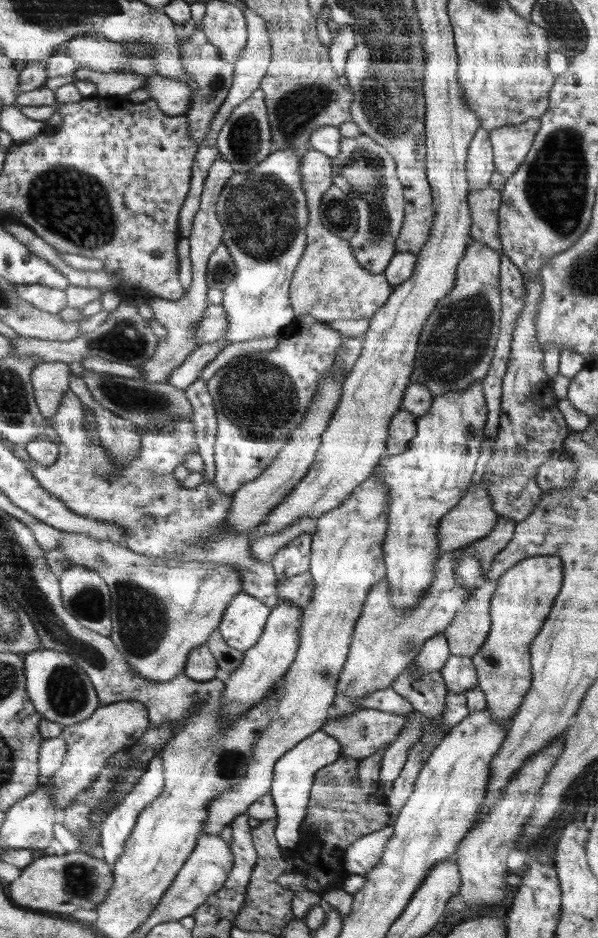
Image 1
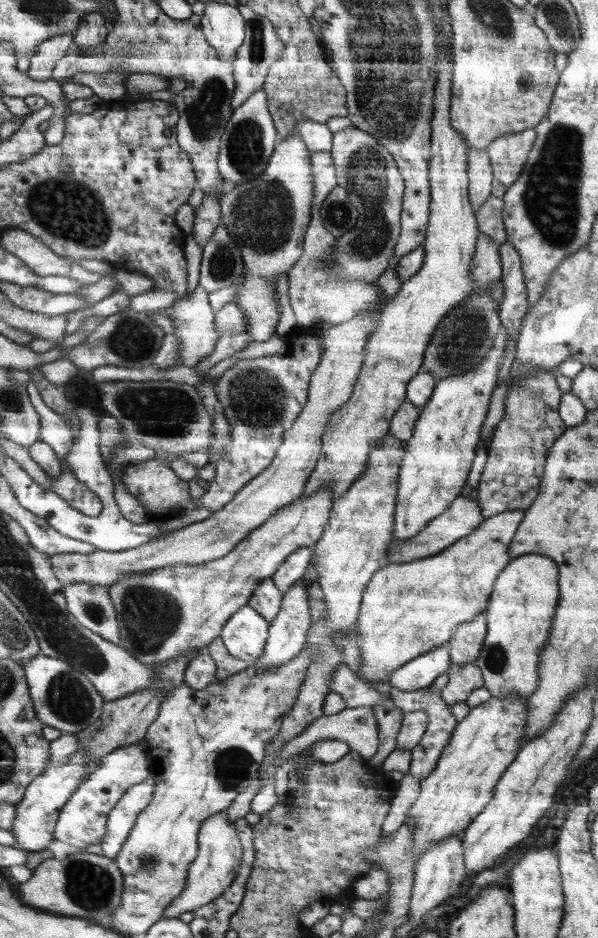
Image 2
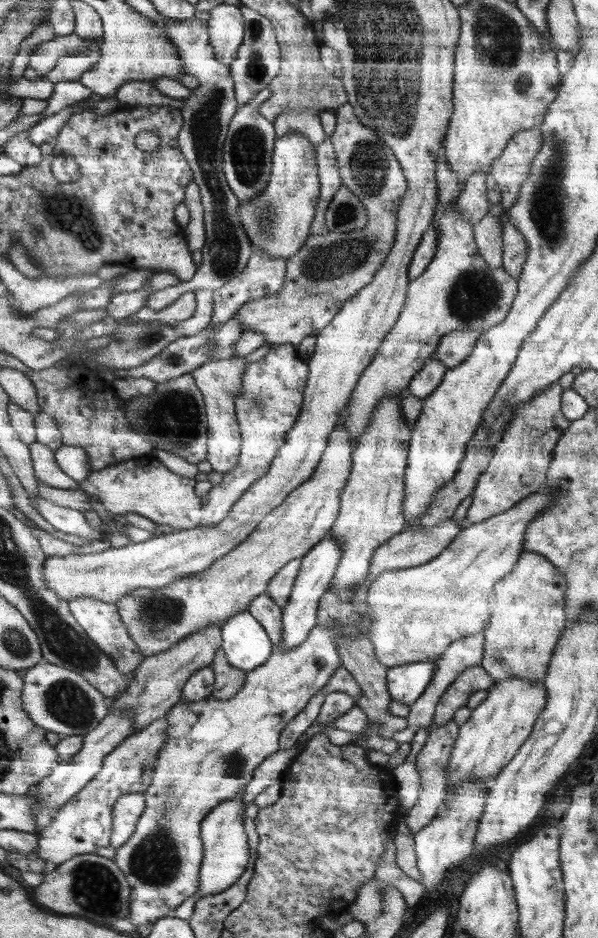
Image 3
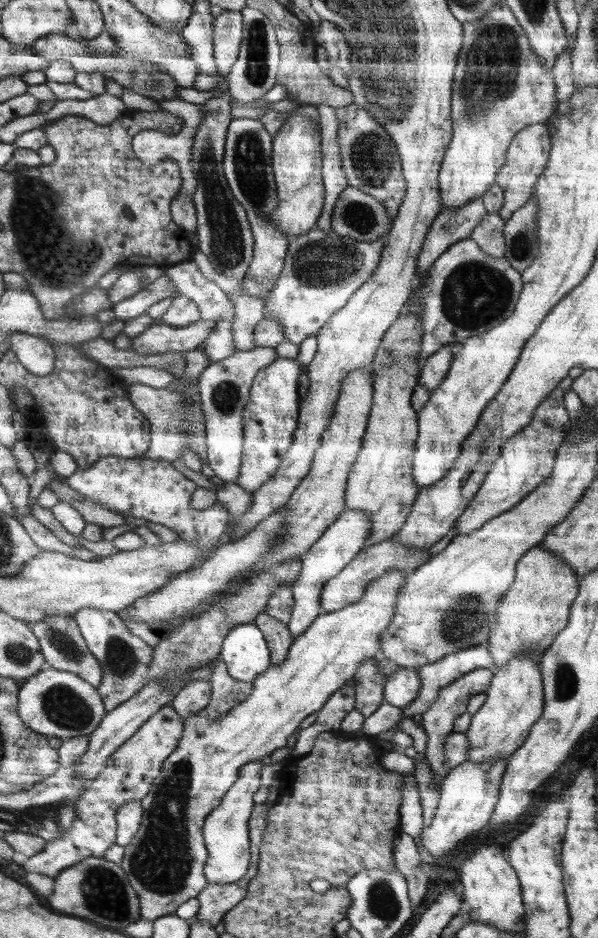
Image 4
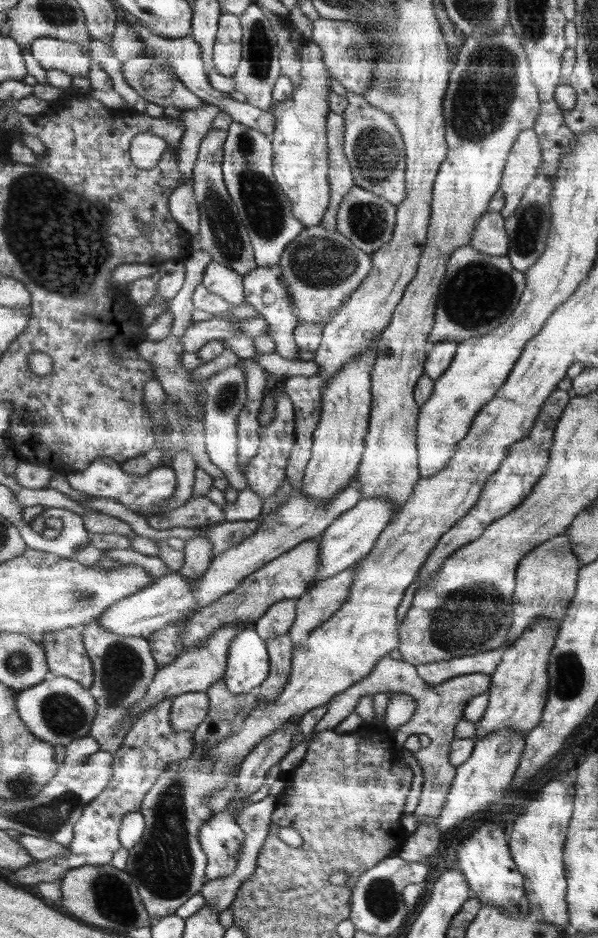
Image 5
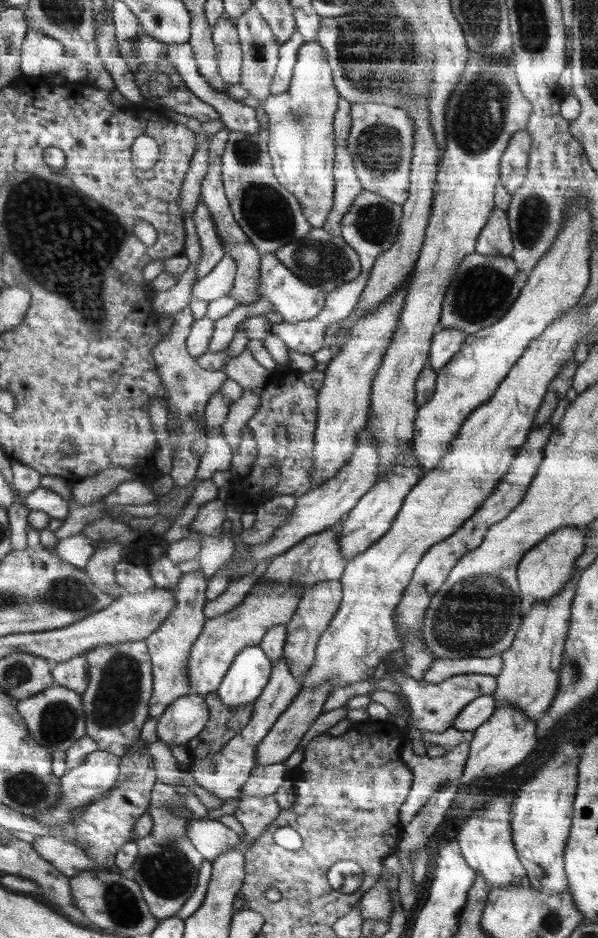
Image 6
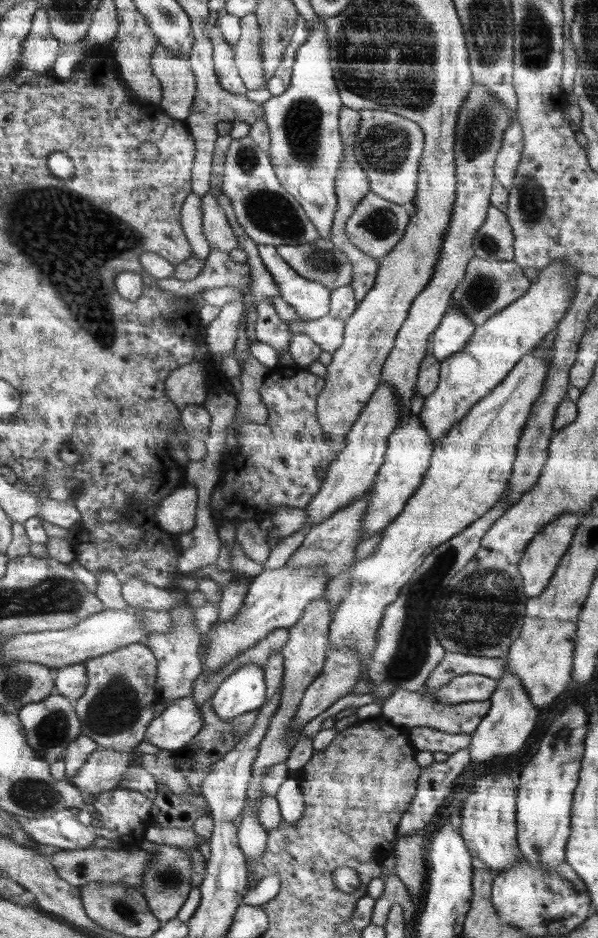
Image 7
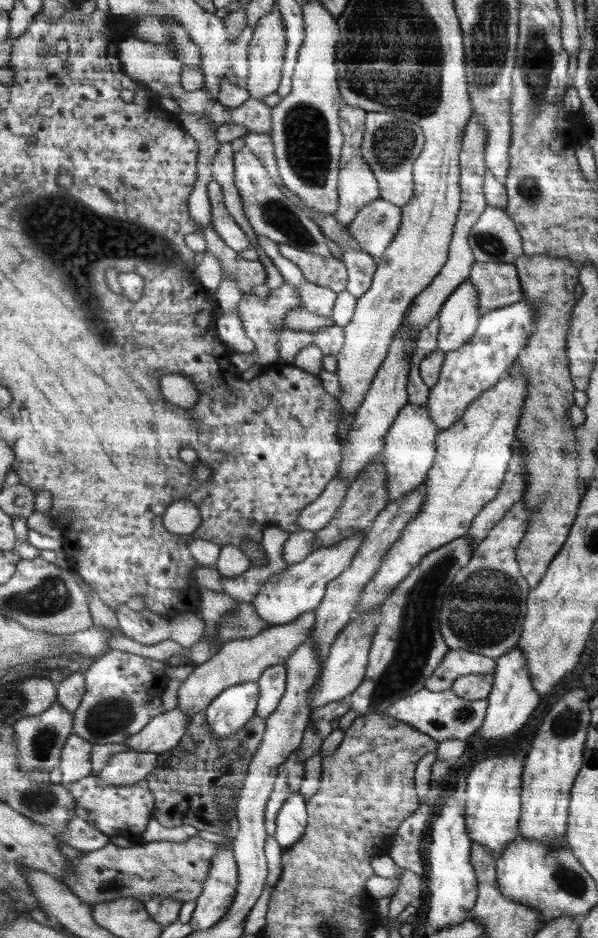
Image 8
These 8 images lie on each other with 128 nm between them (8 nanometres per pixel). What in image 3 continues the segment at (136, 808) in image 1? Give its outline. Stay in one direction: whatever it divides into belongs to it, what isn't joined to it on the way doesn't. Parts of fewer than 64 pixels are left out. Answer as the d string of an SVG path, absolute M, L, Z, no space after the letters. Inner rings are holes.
M131 792L120 796L112 810L112 832L109 846L121 847L137 828L138 820L145 811L145 796L142 792Z

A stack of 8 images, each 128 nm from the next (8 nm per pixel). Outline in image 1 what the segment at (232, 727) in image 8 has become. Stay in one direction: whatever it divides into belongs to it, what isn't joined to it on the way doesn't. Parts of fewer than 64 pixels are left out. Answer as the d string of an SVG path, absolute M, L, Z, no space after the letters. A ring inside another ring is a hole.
M241 590L230 601L217 629L228 646L244 653L258 642L270 611L263 602Z

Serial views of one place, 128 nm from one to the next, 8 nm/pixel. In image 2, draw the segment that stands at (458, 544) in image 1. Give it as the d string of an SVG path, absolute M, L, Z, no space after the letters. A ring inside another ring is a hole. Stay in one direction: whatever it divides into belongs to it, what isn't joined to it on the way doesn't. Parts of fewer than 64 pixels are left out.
M458 496L440 516L432 519L426 526L413 537L403 541L392 541L387 552L389 563L409 563L420 558L431 557L442 552L463 536L468 536L486 518L479 513L479 502L468 497Z

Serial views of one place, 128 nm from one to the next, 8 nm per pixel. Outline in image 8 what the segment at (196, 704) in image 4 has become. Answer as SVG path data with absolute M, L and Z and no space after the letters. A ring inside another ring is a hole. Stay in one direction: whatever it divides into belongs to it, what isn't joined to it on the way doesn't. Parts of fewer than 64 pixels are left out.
M177 707L170 712L150 720L148 726L126 740L126 747L130 751L142 753L162 753L178 746L184 733L192 722L192 717L184 715Z

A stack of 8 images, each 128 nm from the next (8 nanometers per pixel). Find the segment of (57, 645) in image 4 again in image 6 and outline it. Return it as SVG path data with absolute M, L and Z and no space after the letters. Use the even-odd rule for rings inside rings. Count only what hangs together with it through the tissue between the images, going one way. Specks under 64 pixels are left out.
M85 655L73 656L66 662L54 663L56 664L52 672L54 683L58 683L81 696L88 688L90 680L90 665Z

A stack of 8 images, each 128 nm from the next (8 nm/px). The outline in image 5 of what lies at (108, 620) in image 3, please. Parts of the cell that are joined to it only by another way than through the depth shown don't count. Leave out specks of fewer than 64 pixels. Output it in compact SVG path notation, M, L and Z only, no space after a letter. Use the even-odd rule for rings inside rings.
M97 619L82 625L82 628L85 649L93 661L94 682L89 690L98 706L98 716L90 735L98 742L101 751L114 754L122 748L124 736L128 736L132 729L122 721L149 691L150 682L158 671L156 661L145 638L108 632Z

